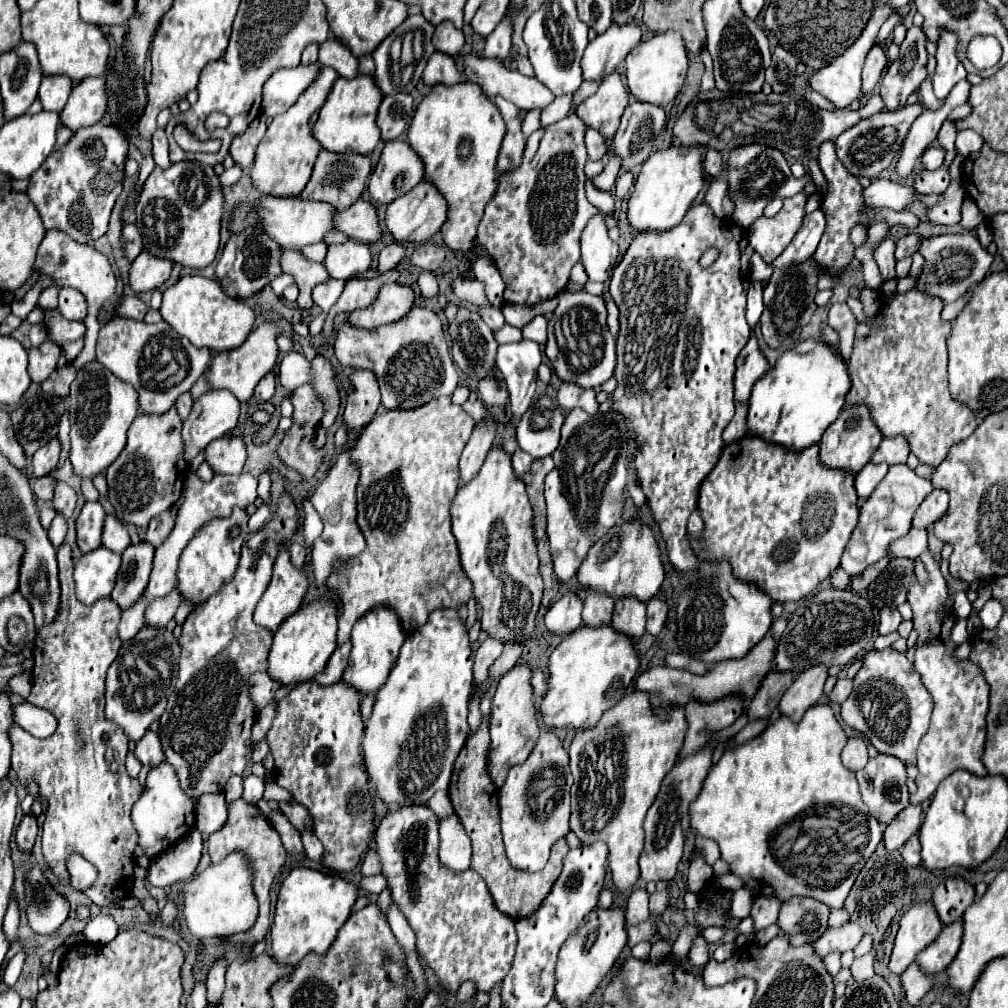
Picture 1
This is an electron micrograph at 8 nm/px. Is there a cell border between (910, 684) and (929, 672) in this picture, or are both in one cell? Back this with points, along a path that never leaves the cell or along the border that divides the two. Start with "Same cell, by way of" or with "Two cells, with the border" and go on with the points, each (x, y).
Two cells, with the border (913, 663), (914, 669), (922, 680), (924, 687), (928, 689), (933, 697), (933, 713), (930, 728), (920, 739), (915, 764)

